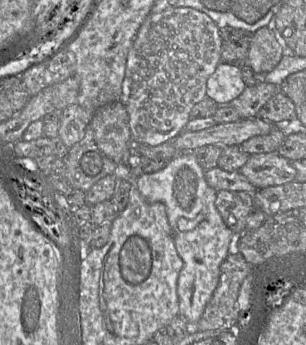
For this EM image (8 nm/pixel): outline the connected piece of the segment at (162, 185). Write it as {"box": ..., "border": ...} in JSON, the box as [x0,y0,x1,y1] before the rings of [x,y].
{"box":[136,152,233,324],"border":[[[194,152],[181,154],[170,160],[163,169],[155,173],[140,175],[137,177],[136,183],[146,201],[162,202],[166,207],[176,250],[183,260],[177,282],[179,314],[187,324],[194,324],[201,318],[206,305],[218,286],[220,266],[229,254],[229,244],[233,237],[233,231],[224,223],[216,208],[217,191],[208,185],[205,179],[205,171],[199,165]]]}

